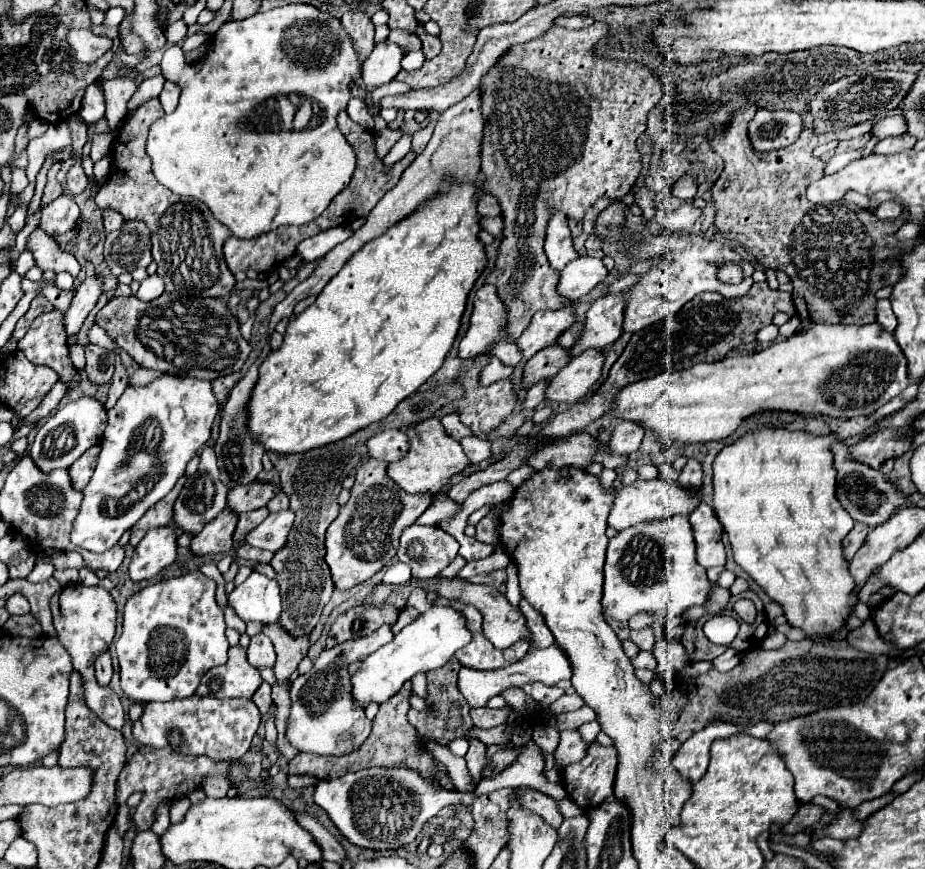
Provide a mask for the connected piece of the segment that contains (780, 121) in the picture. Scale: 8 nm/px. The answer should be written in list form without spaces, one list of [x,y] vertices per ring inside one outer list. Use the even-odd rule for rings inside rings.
[[[762,108],[748,124],[748,138],[758,152],[768,152],[790,146],[794,142],[794,136],[798,136],[802,128],[804,120],[800,114],[786,110],[772,112]]]

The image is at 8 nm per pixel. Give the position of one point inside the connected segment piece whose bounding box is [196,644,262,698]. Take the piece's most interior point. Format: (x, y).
(236, 679)

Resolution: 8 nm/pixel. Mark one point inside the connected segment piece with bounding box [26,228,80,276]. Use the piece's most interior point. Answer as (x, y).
(48, 255)

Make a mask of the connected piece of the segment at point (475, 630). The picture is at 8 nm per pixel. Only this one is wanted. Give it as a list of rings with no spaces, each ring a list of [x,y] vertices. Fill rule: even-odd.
[[[464,606],[462,614],[468,620],[468,628],[472,632],[472,642],[456,652],[456,658],[462,666],[476,670],[500,670],[502,666],[510,666],[528,652],[528,642],[516,642],[506,650],[496,650],[490,640],[484,638],[482,632],[482,614],[474,606]]]

